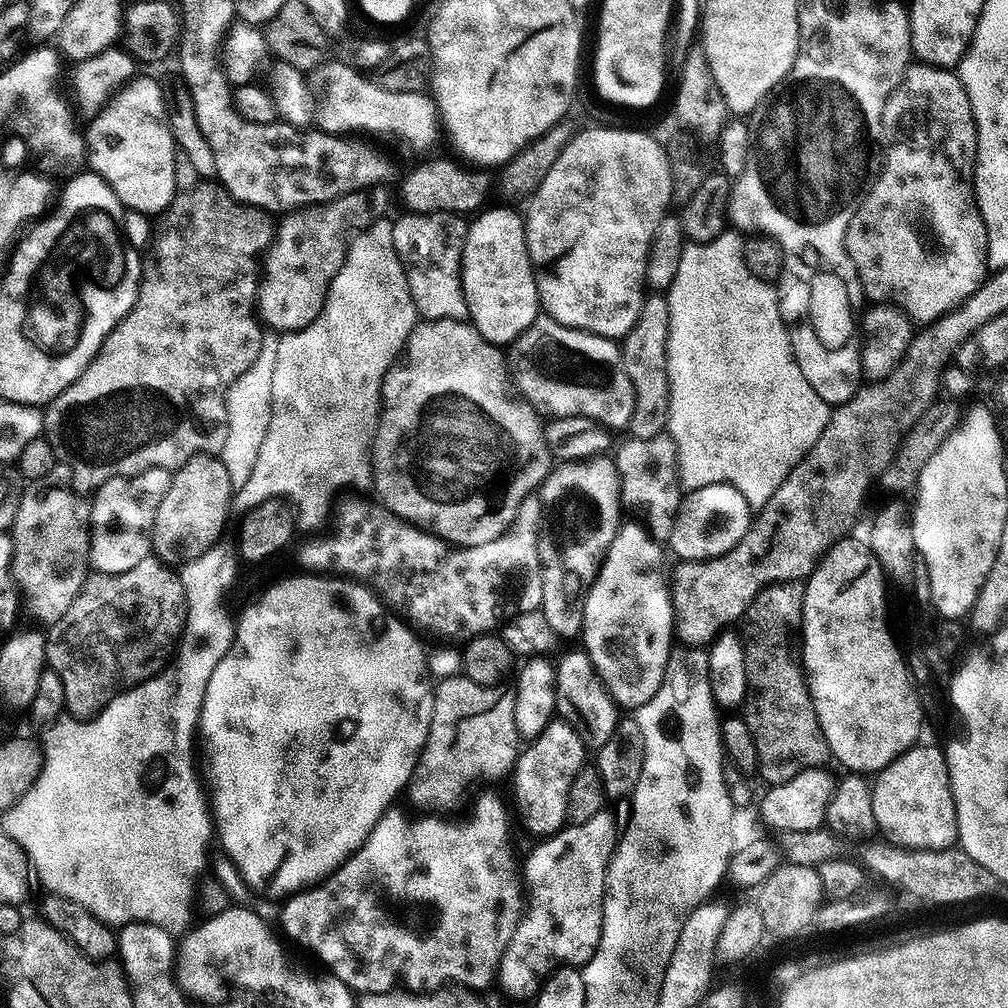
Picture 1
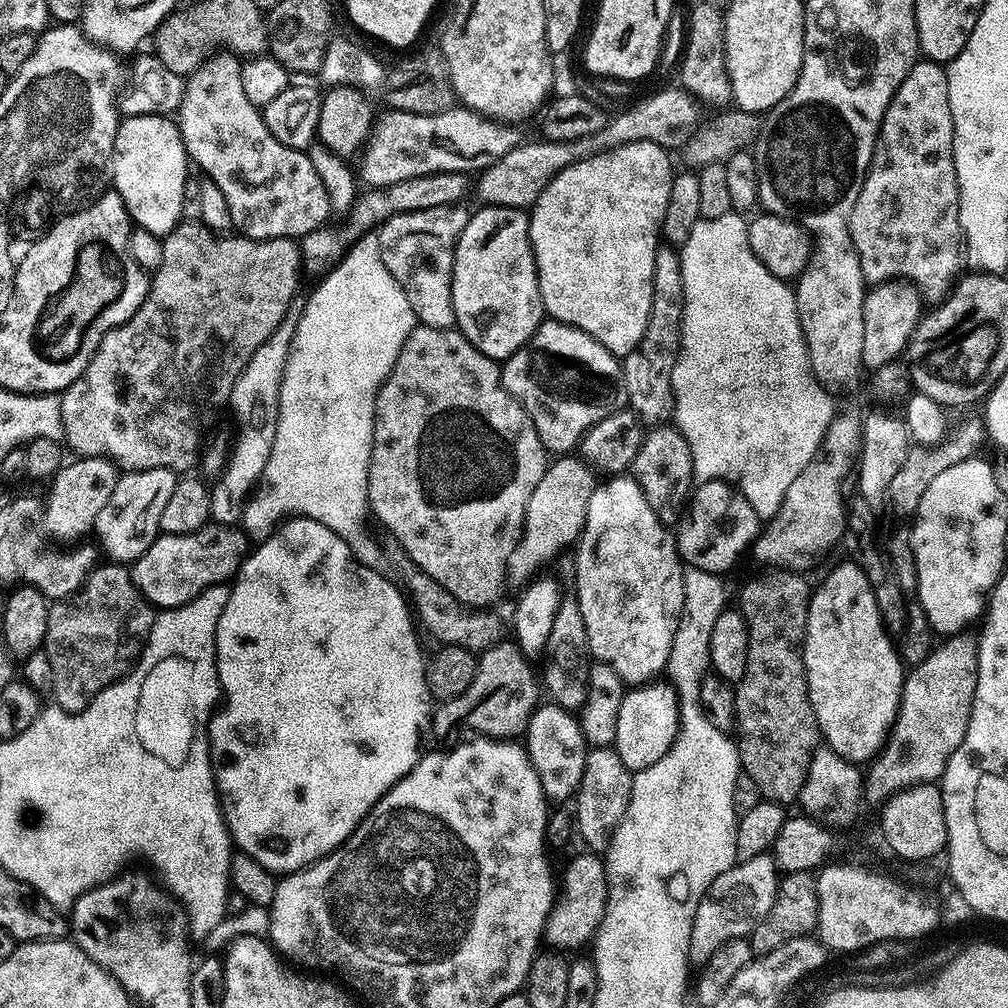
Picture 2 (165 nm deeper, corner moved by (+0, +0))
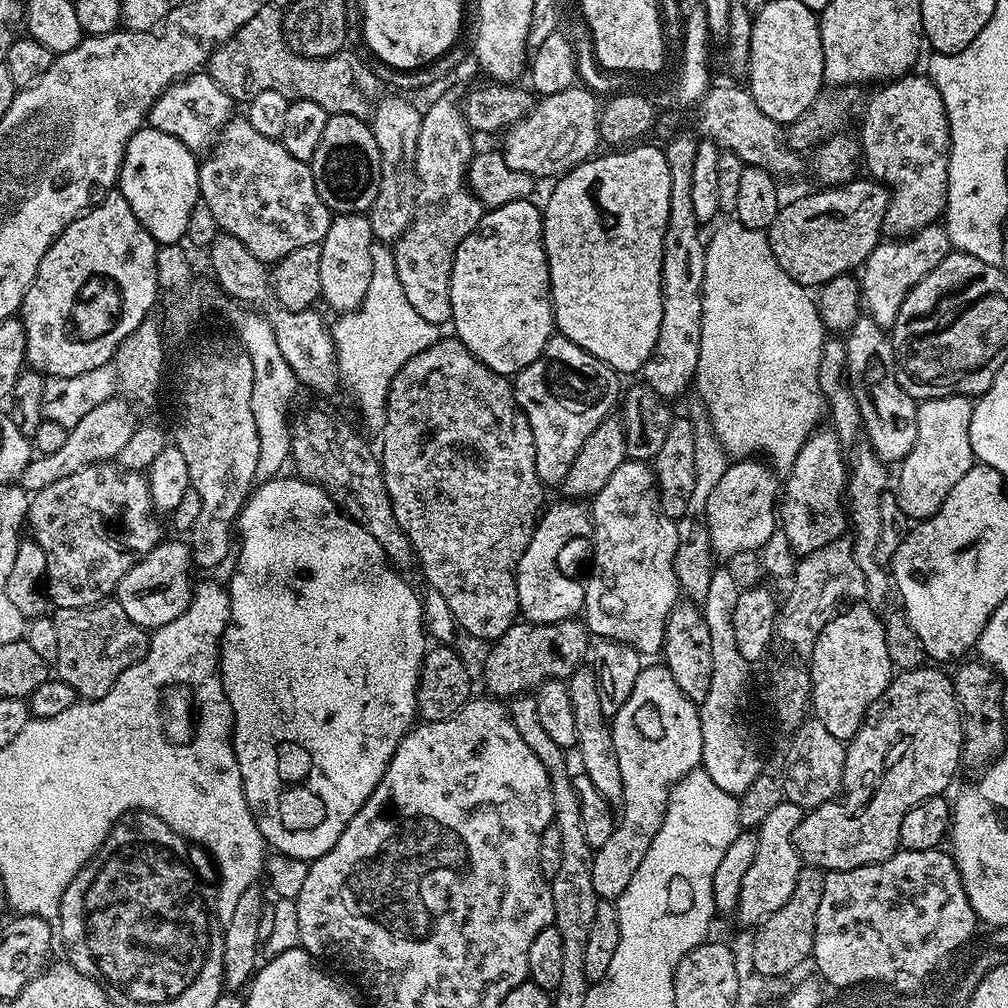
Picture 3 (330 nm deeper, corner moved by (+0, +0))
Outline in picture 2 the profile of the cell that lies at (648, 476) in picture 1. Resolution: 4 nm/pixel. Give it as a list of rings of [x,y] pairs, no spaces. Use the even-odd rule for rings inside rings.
[[[656,426],[645,435],[642,446],[630,469],[632,479],[638,482],[650,510],[658,514],[660,521],[672,526],[685,515],[690,493],[694,488],[692,455],[686,438],[675,426]]]

